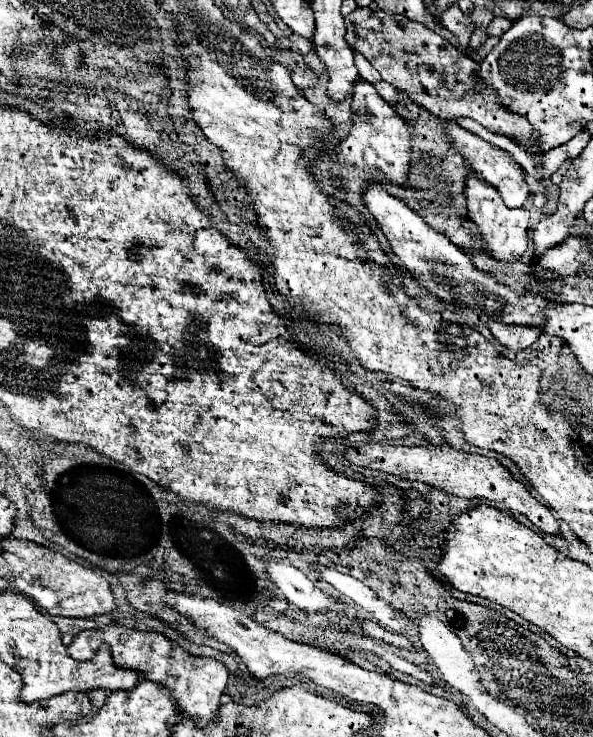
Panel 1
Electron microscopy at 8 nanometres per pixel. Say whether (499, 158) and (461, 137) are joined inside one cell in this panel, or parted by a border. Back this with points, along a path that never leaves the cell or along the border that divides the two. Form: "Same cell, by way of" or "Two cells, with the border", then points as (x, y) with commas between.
Same cell, by way of (481, 144)

